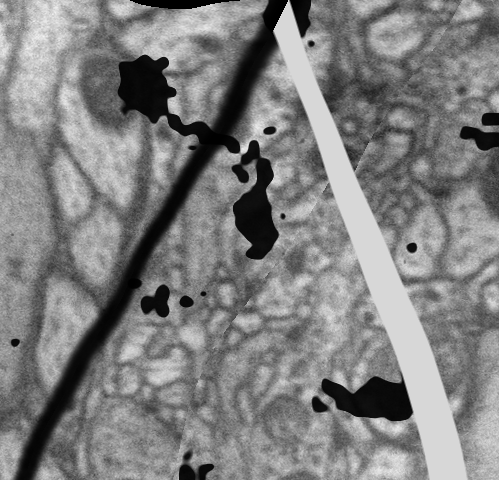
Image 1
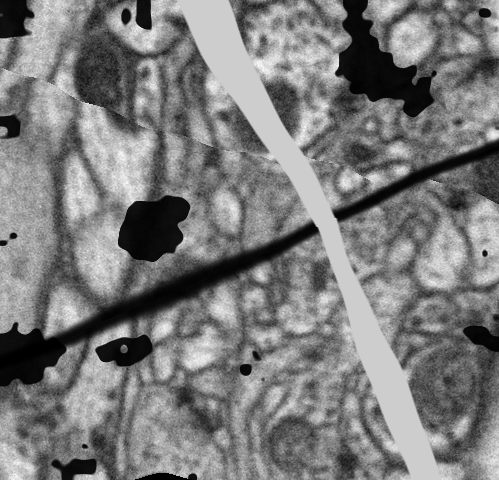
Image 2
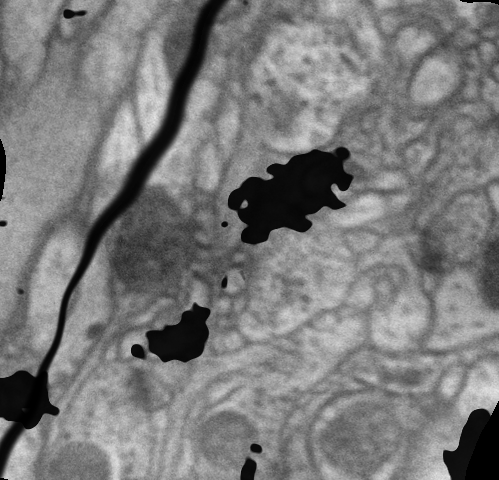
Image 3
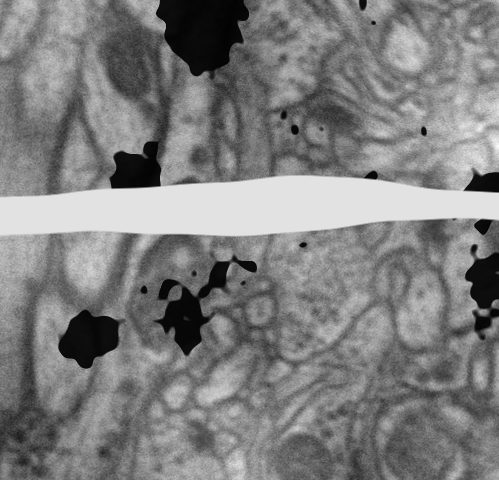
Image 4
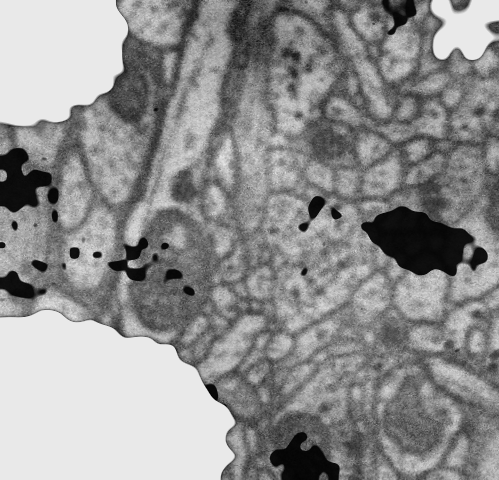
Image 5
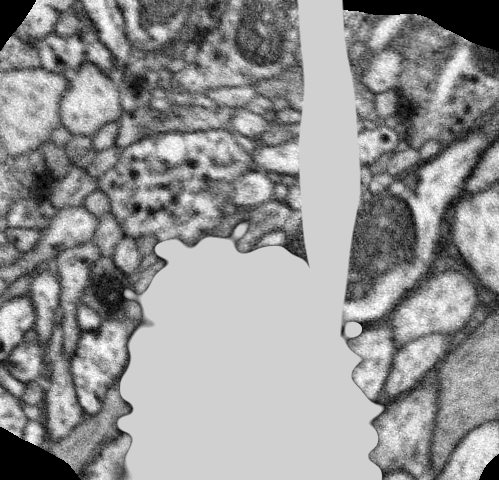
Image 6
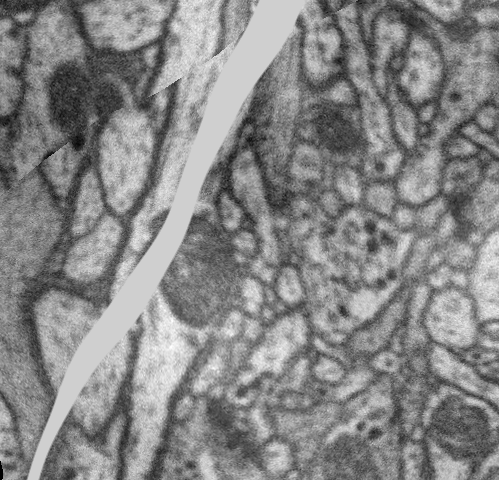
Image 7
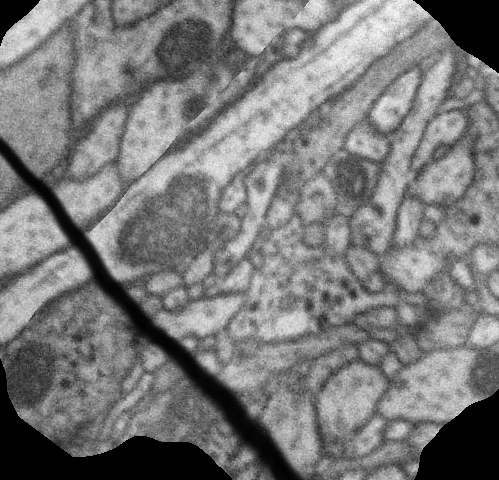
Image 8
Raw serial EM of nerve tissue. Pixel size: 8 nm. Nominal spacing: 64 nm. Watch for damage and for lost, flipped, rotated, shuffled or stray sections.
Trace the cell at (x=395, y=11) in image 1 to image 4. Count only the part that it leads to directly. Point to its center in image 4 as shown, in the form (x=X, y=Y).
(x=409, y=49)

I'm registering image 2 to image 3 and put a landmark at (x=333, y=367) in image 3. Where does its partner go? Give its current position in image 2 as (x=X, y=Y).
(x=398, y=328)

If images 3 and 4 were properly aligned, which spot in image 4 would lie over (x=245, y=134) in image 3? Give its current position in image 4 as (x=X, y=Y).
(x=242, y=109)

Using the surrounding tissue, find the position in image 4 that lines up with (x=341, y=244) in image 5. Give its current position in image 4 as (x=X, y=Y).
(x=344, y=272)

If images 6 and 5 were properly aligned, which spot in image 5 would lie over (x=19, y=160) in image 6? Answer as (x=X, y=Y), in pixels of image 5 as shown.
(x=465, y=208)

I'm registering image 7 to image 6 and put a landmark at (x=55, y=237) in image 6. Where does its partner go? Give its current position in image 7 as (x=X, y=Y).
(x=424, y=165)

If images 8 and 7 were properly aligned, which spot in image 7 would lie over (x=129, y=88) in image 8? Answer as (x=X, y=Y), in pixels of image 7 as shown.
(x=86, y=157)

